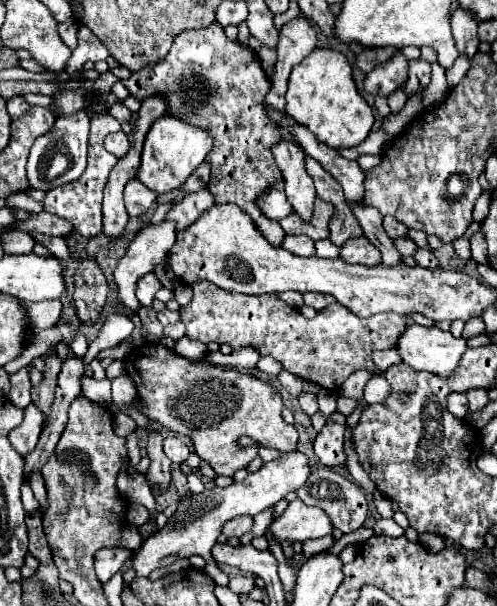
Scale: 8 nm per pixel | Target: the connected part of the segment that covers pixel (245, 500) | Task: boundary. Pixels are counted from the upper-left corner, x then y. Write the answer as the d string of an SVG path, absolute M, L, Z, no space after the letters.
M294 451L294 453L286 453L286 455L280 457L280 459L274 459L274 461L270 461L270 463L264 463L256 473L250 473L244 481L236 481L236 483L232 483L230 487L214 487L214 489L210 489L210 491L204 491L202 495L192 495L188 501L184 501L184 503L178 507L178 511L170 517L168 525L166 525L160 533L154 533L152 537L148 537L148 539L144 541L144 545L136 551L134 565L132 565L134 571L136 571L136 575L138 575L138 577L148 577L150 571L160 569L160 567L168 567L168 565L172 565L178 557L202 555L207 561L205 572L212 577L217 585L227 586L229 583L228 575L217 566L214 559L212 559L212 555L210 555L210 549L214 547L214 543L216 543L216 539L218 539L218 531L222 529L222 523L226 523L228 519L238 517L238 515L250 515L250 517L258 515L260 511L264 511L264 509L272 507L274 503L278 503L280 499L284 499L290 491L302 487L302 485L306 483L308 475L310 475L308 457L302 455L300 451Z

